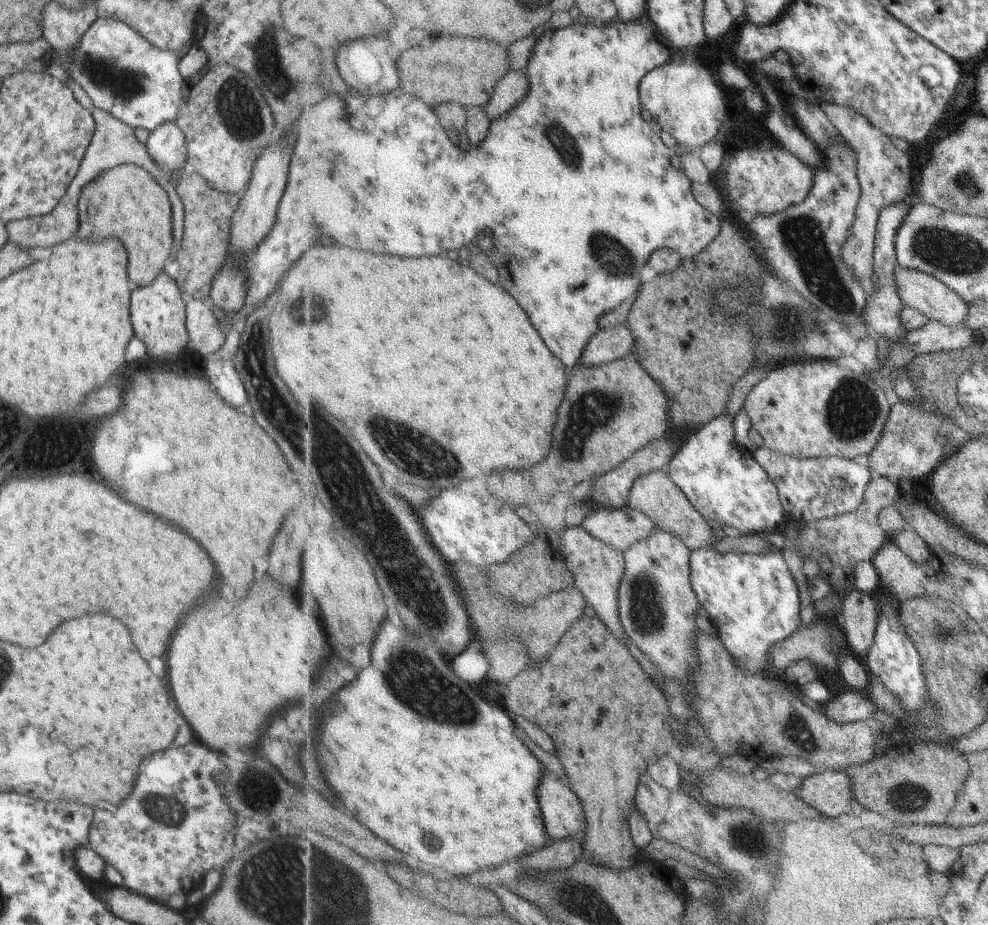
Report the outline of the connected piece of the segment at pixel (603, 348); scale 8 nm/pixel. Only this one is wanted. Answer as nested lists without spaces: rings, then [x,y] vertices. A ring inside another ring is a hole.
[[[625,321],[612,329],[601,328],[589,340],[580,364],[587,366],[587,368],[593,368],[593,366],[617,362],[617,360],[626,358],[630,354],[635,341],[633,330],[627,326]]]

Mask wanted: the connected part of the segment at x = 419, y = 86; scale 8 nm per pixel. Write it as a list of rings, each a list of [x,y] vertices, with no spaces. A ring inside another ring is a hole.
[[[429,36],[426,41],[401,49],[396,60],[401,74],[401,90],[419,96],[429,107],[437,104],[460,104],[485,108],[493,100],[498,83],[507,74],[509,60],[505,46],[495,41]]]

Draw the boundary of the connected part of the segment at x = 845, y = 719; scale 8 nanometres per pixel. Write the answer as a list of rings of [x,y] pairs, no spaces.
[[[846,692],[833,698],[824,707],[824,714],[837,725],[871,719],[877,710],[871,704],[867,692]]]

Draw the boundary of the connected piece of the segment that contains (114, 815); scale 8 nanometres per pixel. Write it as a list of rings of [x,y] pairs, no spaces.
[[[195,740],[181,748],[155,752],[141,760],[135,788],[119,806],[99,802],[88,831],[88,844],[106,864],[123,877],[123,887],[137,895],[151,896],[151,900],[169,898],[175,892],[191,892],[201,876],[209,870],[221,870],[233,858],[233,839],[236,818],[222,795],[224,775],[227,773],[219,755]]]

